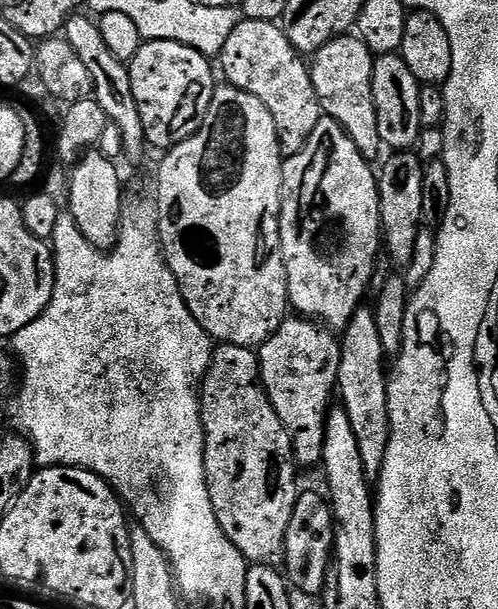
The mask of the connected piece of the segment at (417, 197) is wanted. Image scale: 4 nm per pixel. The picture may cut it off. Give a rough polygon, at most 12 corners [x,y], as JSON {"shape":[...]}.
{"shape":[[395,153],[378,177],[385,251],[406,266],[424,227],[424,164]]}

